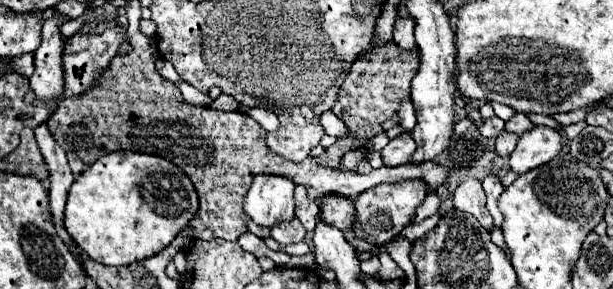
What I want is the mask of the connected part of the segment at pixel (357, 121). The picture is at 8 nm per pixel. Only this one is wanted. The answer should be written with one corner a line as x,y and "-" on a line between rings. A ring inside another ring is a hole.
393,40
383,46
377,46
369,54
357,58
351,66
349,76
345,78
343,86
339,88
339,98
333,106
333,114
345,122
349,128
349,136
339,136
335,146
329,146
325,154
317,156
319,166
329,166
333,170
343,170
341,158
349,150
359,150
365,146
367,140
381,134
381,122
397,114
401,100
409,98
409,86
419,66
419,52
417,50
401,50

